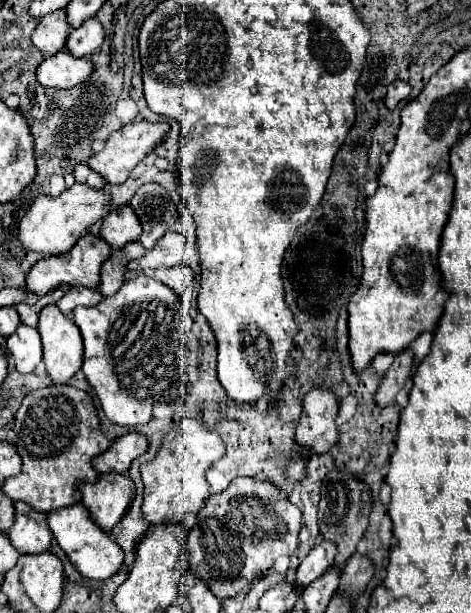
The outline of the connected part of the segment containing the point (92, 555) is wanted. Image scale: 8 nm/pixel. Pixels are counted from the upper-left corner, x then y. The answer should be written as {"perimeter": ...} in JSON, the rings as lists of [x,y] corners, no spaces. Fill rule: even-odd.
{"perimeter":[[[82,503],[78,505],[70,505],[70,507],[62,507],[58,511],[52,511],[48,515],[48,525],[60,545],[60,549],[68,555],[68,559],[72,561],[72,565],[88,579],[98,579],[98,581],[106,581],[108,577],[112,577],[120,567],[122,567],[122,559],[124,553],[118,547],[118,543],[114,543],[114,539],[102,531],[92,519],[90,513],[86,511],[86,507]]]}

